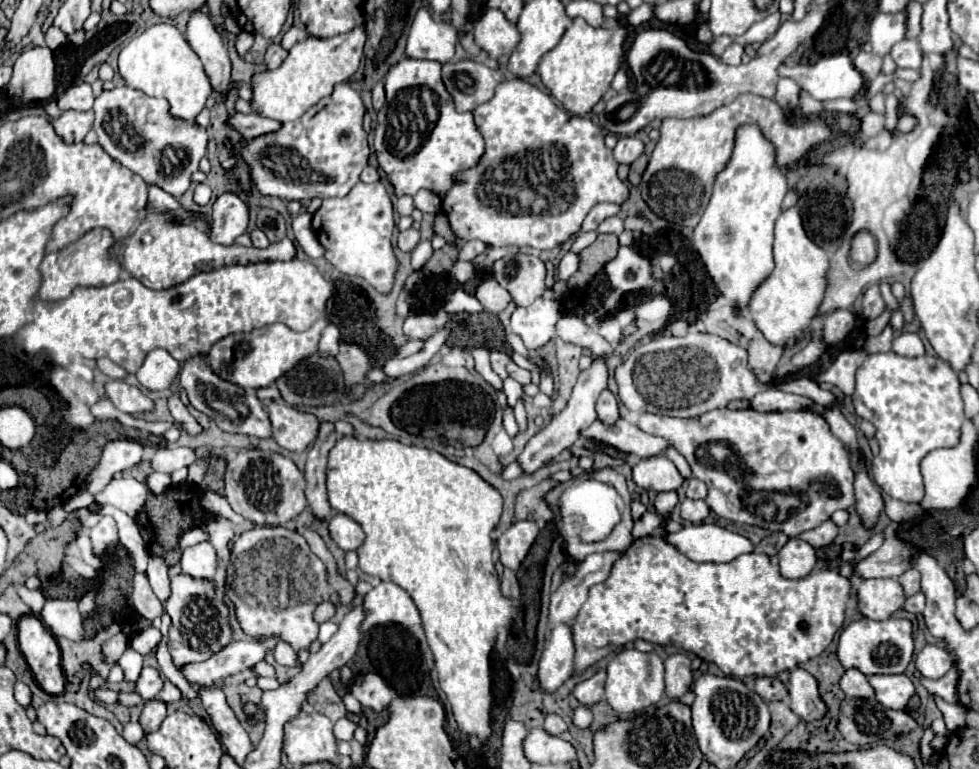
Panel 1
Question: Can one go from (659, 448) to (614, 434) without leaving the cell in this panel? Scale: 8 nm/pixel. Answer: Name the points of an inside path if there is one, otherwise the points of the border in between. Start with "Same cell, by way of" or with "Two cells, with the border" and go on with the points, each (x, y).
Same cell, by way of (634, 444)

